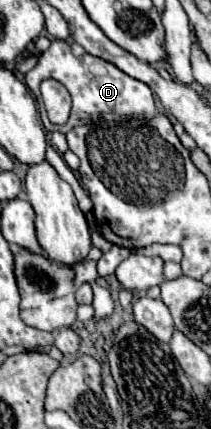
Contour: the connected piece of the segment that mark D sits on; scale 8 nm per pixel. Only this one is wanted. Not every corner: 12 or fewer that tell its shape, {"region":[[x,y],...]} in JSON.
{"region":[[61,39],[25,75],[43,109],[39,83],[57,79],[71,117],[67,133],[107,113],[153,119],[153,91],[99,57],[75,57]]}

